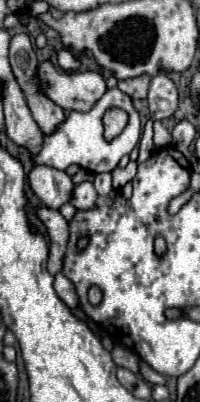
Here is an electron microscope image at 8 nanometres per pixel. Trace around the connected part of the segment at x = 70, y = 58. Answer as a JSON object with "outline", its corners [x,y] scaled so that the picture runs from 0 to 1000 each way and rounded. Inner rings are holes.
{"outline":[[[320,119],[290,129],[290,164],[330,179],[380,179],[400,169],[400,149],[340,119]]]}

